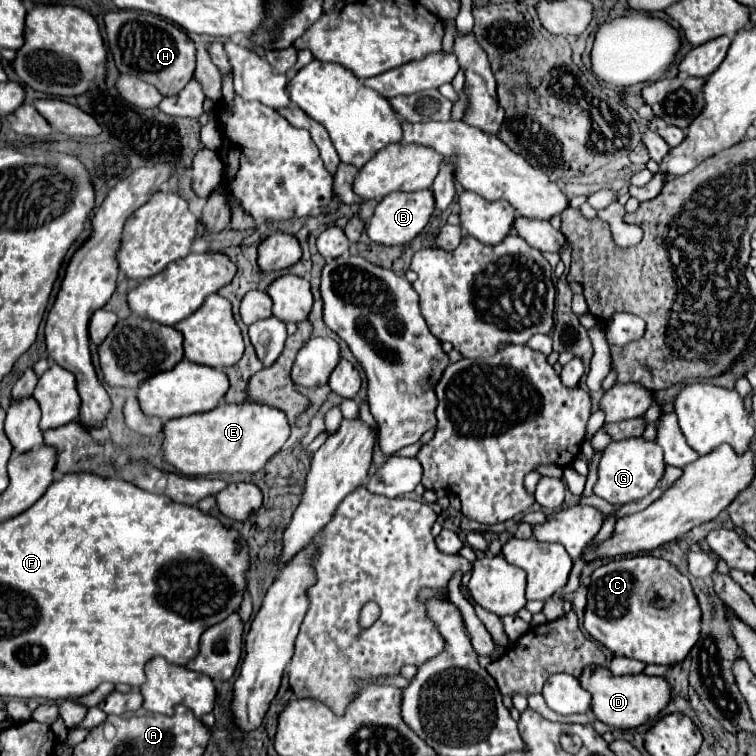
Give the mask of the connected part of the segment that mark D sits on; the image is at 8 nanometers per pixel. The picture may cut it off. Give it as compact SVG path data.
M587 668L581 674L579 682L593 696L591 710L595 712L597 720L615 728L637 728L653 720L669 704L671 698L669 682L663 676L647 676L647 674L613 676L607 668Z

